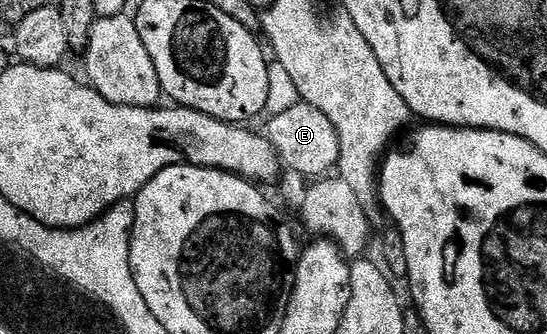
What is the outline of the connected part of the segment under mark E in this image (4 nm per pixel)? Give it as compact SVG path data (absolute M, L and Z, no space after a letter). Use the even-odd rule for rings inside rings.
M306 103L289 107L289 111L281 111L270 118L265 136L272 147L279 153L280 162L287 165L295 173L307 179L319 179L330 174L339 163L338 133L333 123L317 109Z

